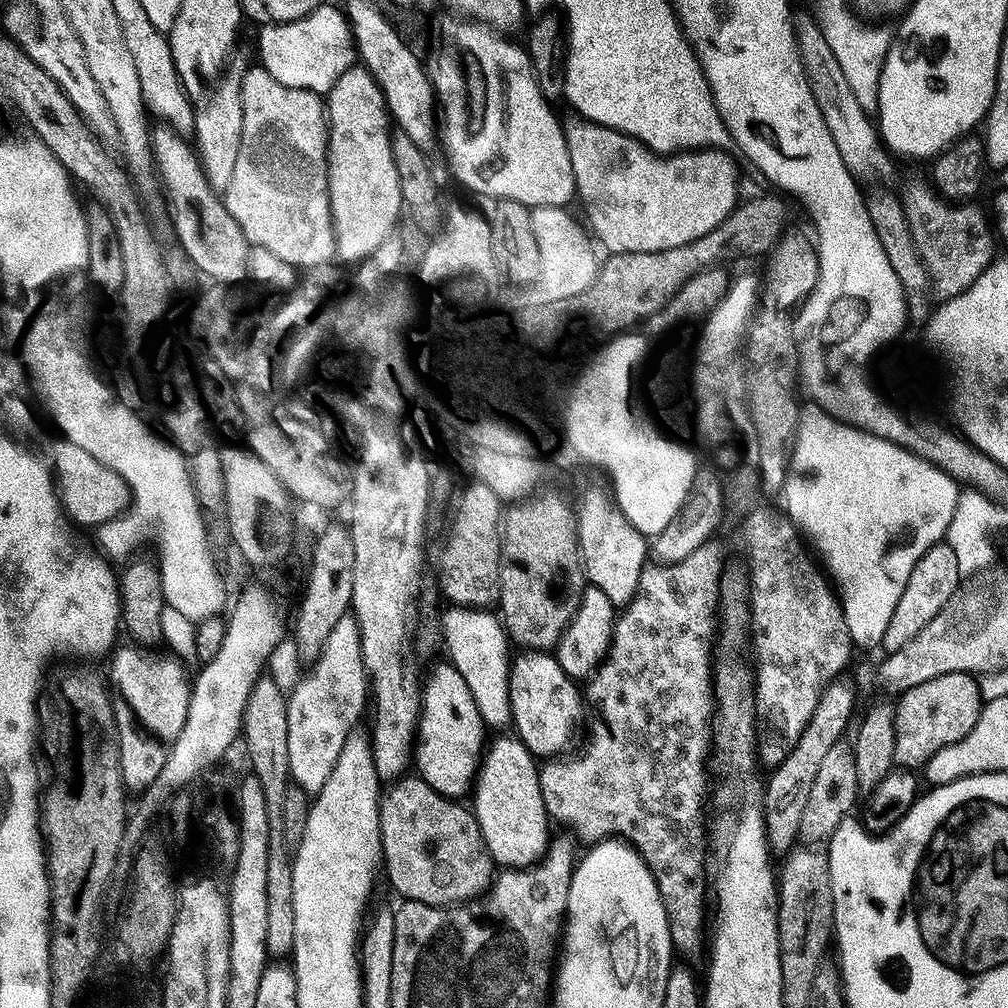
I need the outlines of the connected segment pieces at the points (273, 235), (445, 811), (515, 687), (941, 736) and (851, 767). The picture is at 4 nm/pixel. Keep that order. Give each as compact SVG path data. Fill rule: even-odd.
M263 66L249 67L244 74L244 85L242 86L242 142L238 146L238 158L234 158L234 174L230 174L230 182L223 189L222 199L230 214L234 216L235 222L241 227L242 234L248 240L249 245L264 247L266 251L277 255L290 264L296 270L307 270L319 264L329 263L336 255L336 239L334 238L334 226L330 214L330 194L328 193L328 117L326 115L326 104L321 93L311 92L306 88L291 88L278 78L274 78Z
M408 774L403 778L389 783L383 789L380 798L380 850L382 853L382 868L386 873L388 871L388 880L392 883L394 891L404 900L417 900L423 904L439 904L441 906L455 906L465 902L471 902L477 898L483 897L487 893L493 879L494 861L492 855L488 852L488 847L484 845L484 836L480 833L480 823L476 821L475 811L463 808L463 803L455 799L438 794L425 780L421 780L419 775Z
M524 650L519 654L521 656L517 660L515 657L511 661L508 673L508 693L512 711L511 727L520 741L532 752L532 755L536 758L541 758L541 756L548 758L559 753L559 748L567 746L568 735L572 732L571 722L556 712L585 711L586 704L582 699L582 692L577 681L564 673L555 655L549 654L547 651L534 652L531 650ZM536 712L552 713L539 720Z
M962 671L947 672L900 693L894 704L895 763L907 770L916 770L919 764L927 765L936 751L962 740L972 730L983 703L979 681Z
M840 737L830 746L825 759L818 766L817 777L811 783L810 794L807 795L806 806L802 810L802 820L799 822L797 837L801 843L816 846L818 842L825 843L841 821L845 819L855 802L858 800L856 762L853 743L847 737Z

